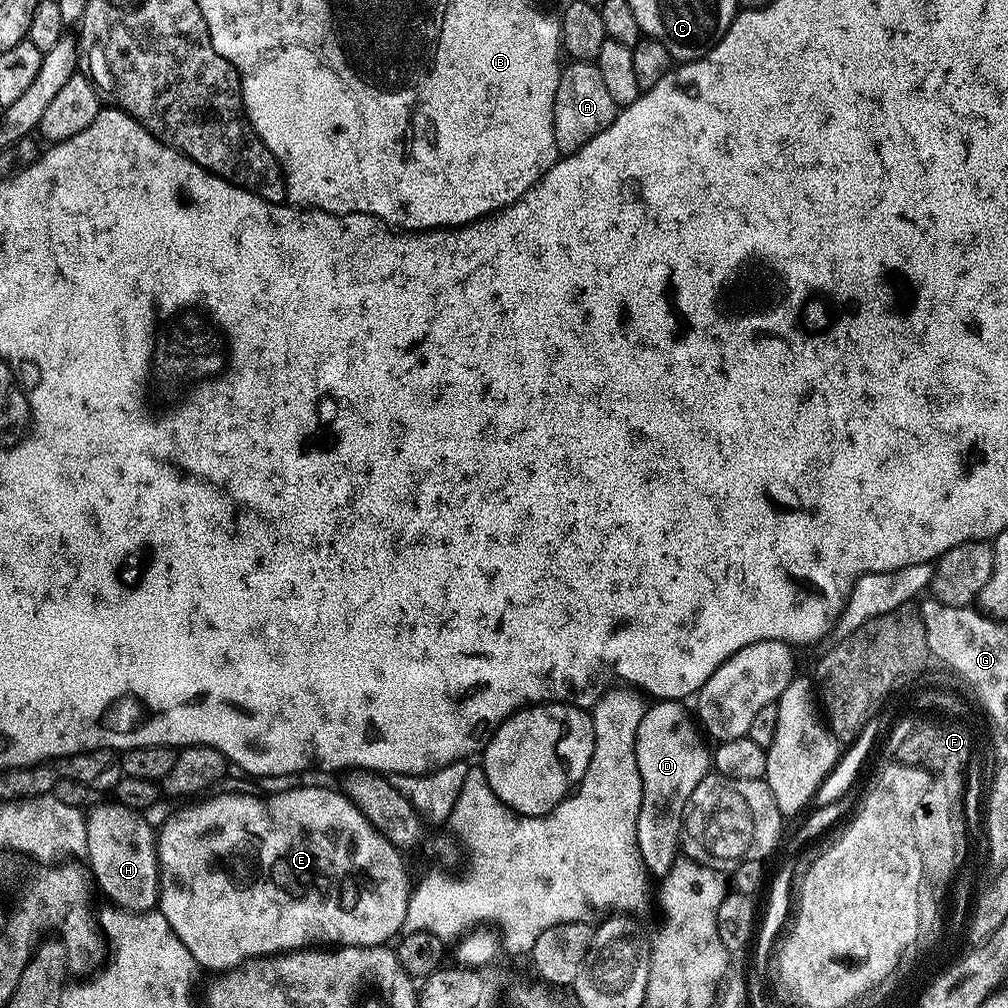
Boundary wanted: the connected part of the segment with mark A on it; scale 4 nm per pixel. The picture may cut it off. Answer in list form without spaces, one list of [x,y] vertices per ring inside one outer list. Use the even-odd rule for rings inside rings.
[[[572,62],[561,71],[558,90],[554,94],[554,138],[561,154],[579,152],[590,138],[606,130],[616,118],[618,106],[592,62]]]

